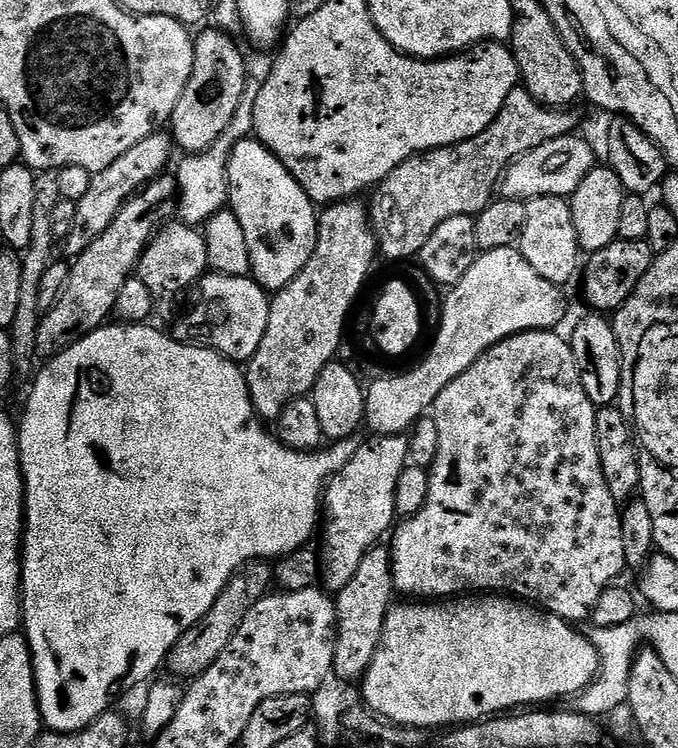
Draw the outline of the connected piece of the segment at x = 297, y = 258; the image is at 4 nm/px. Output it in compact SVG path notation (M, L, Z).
M245 138L239 141L233 148L228 158L228 204L230 210L238 218L238 222L242 222L242 234L246 234L246 250L250 254L251 277L257 284L264 287L264 291L269 294L275 294L286 287L290 282L294 282L294 278L298 278L298 274L306 266L306 262L310 262L310 254L314 254L314 246L316 245L316 225L318 223L318 208L312 203L312 200L302 190L302 186L297 180L290 175L285 166L264 144L254 138Z

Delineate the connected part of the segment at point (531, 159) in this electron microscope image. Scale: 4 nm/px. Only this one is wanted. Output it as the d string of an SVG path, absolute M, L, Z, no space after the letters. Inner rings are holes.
M577 135L563 136L544 142L509 164L501 181L500 192L505 199L529 201L536 197L571 197L590 169L596 166L592 148Z

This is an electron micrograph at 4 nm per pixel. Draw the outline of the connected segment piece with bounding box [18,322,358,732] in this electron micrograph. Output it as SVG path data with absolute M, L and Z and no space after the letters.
M115 323L94 329L66 351L51 357L45 363L48 365L35 373L24 417L18 420L25 526L21 569L22 632L28 637L32 651L40 719L54 732L81 732L109 711L123 692L138 687L143 680L151 681L182 634L199 625L244 565L276 562L305 547L315 532L317 535L322 520L322 501L332 477L354 458L358 447L357 441L349 438L335 441L328 446L332 448L314 452L287 448L269 429L269 433L264 429L267 428L265 421L256 413L250 398L245 369L237 361L227 360L195 344L181 344L169 333L168 337L156 328L148 328L147 323Z

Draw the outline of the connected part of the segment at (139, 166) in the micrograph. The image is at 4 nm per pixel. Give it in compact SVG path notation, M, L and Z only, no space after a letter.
M164 132L152 133L138 142L137 146L132 146L126 154L116 159L106 170L93 173L85 197L76 203L74 225L64 241L68 257L75 258L84 253L90 243L96 241L109 228L118 210L131 196L136 195L149 182L165 173L171 152L174 152L171 137Z

